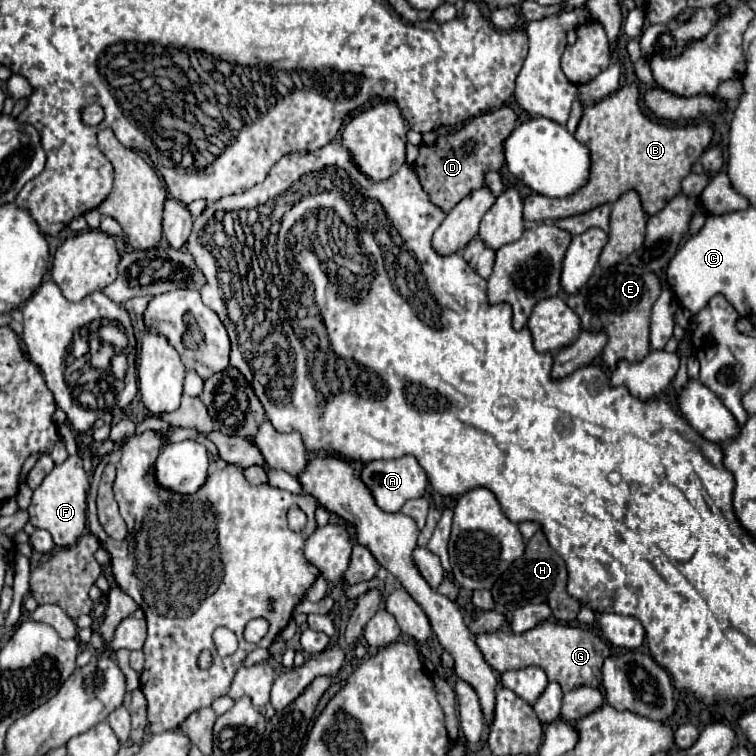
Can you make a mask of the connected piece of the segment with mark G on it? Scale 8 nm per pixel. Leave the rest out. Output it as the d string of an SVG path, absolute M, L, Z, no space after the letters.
M544 621L530 631L512 633L512 631L496 631L496 633L478 633L476 645L480 647L484 659L498 669L500 673L510 669L520 669L528 665L538 665L546 671L550 681L556 681L562 691L570 691L576 687L600 687L600 667L604 663L604 651L610 651L606 641L596 637L592 631L582 627L566 627L560 623Z

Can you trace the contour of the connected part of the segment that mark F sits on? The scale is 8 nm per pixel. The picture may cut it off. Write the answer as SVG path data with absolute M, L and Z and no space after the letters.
M78 455L68 457L64 463L56 465L50 471L50 475L42 481L38 489L34 489L32 503L28 507L30 523L38 529L50 531L58 547L70 547L82 535L86 525L86 489L88 487L90 487L90 477L82 467L82 459Z

